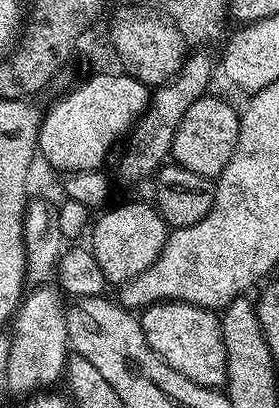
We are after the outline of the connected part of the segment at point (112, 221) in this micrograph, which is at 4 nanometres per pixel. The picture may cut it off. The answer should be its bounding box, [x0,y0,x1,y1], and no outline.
[89,202,167,285]

